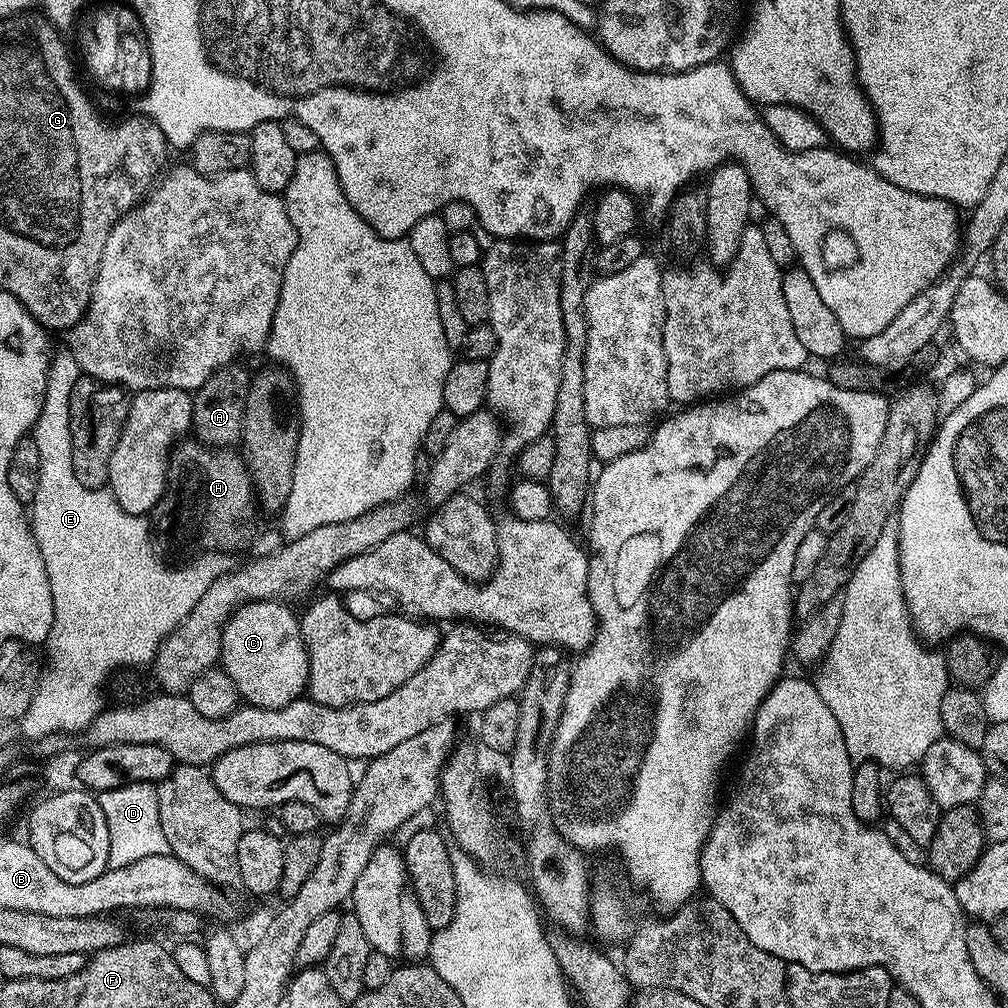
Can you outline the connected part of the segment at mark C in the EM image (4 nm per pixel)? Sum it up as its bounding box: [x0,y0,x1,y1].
[220,600,308,708]

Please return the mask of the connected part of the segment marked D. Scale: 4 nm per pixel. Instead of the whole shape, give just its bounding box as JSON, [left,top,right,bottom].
[99,784,169,867]

